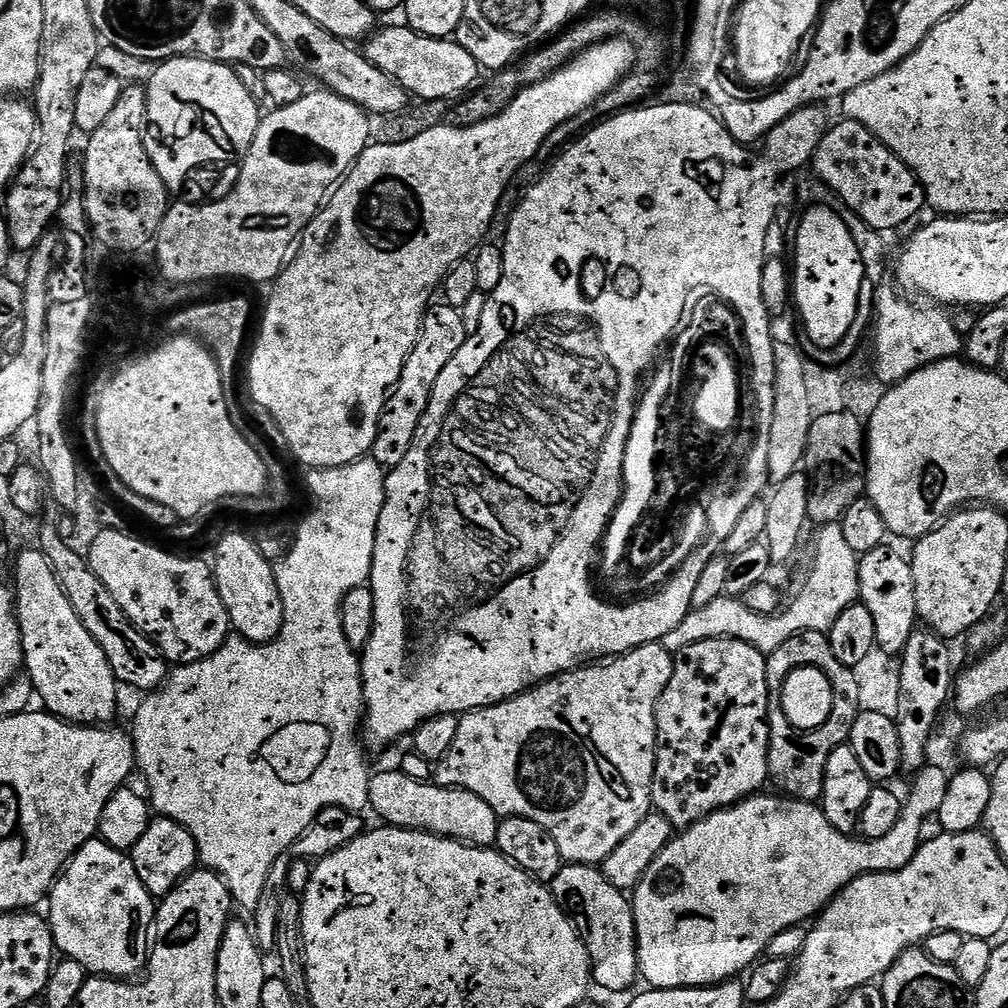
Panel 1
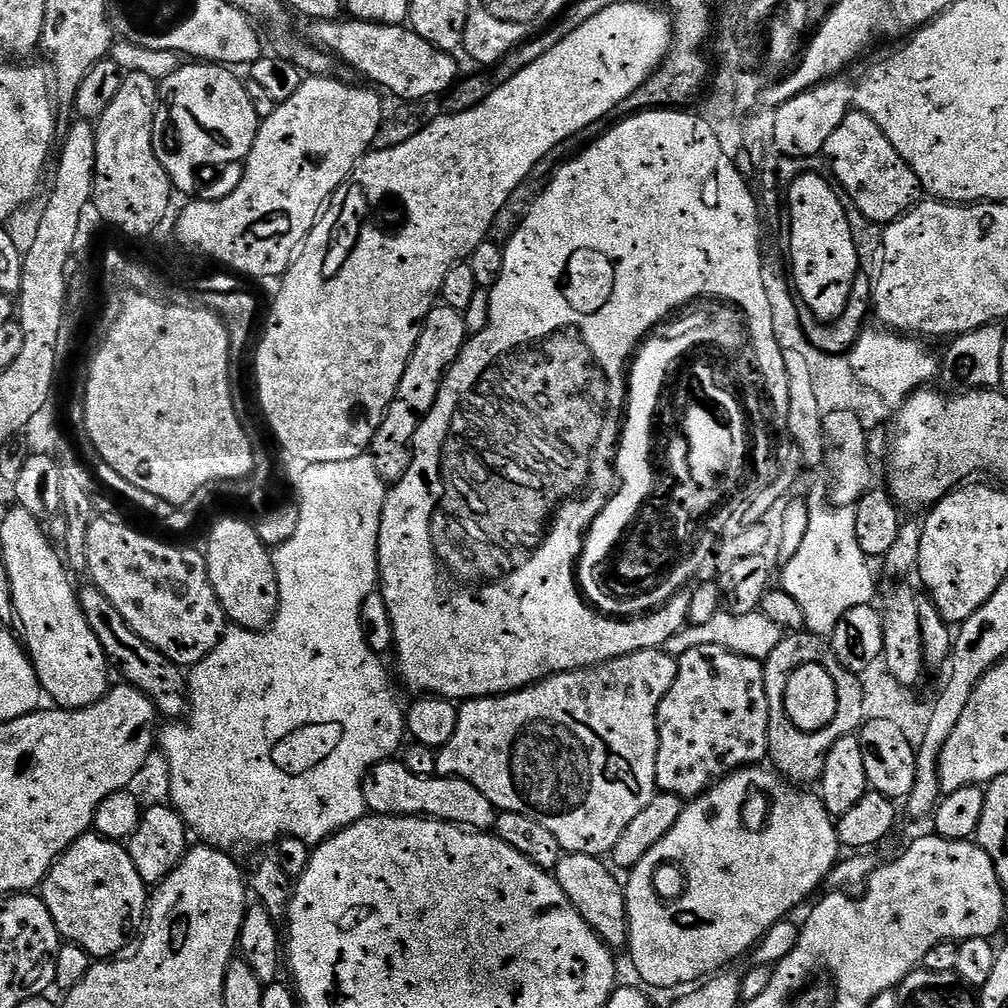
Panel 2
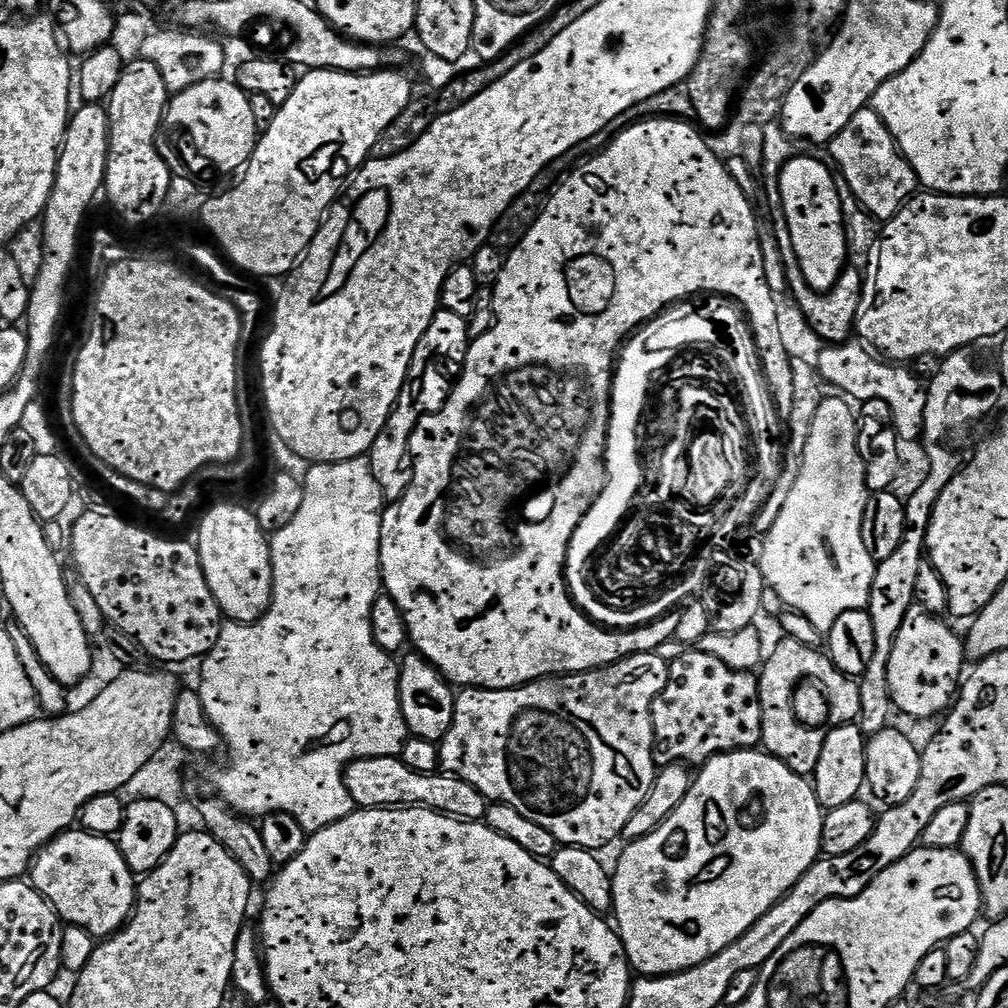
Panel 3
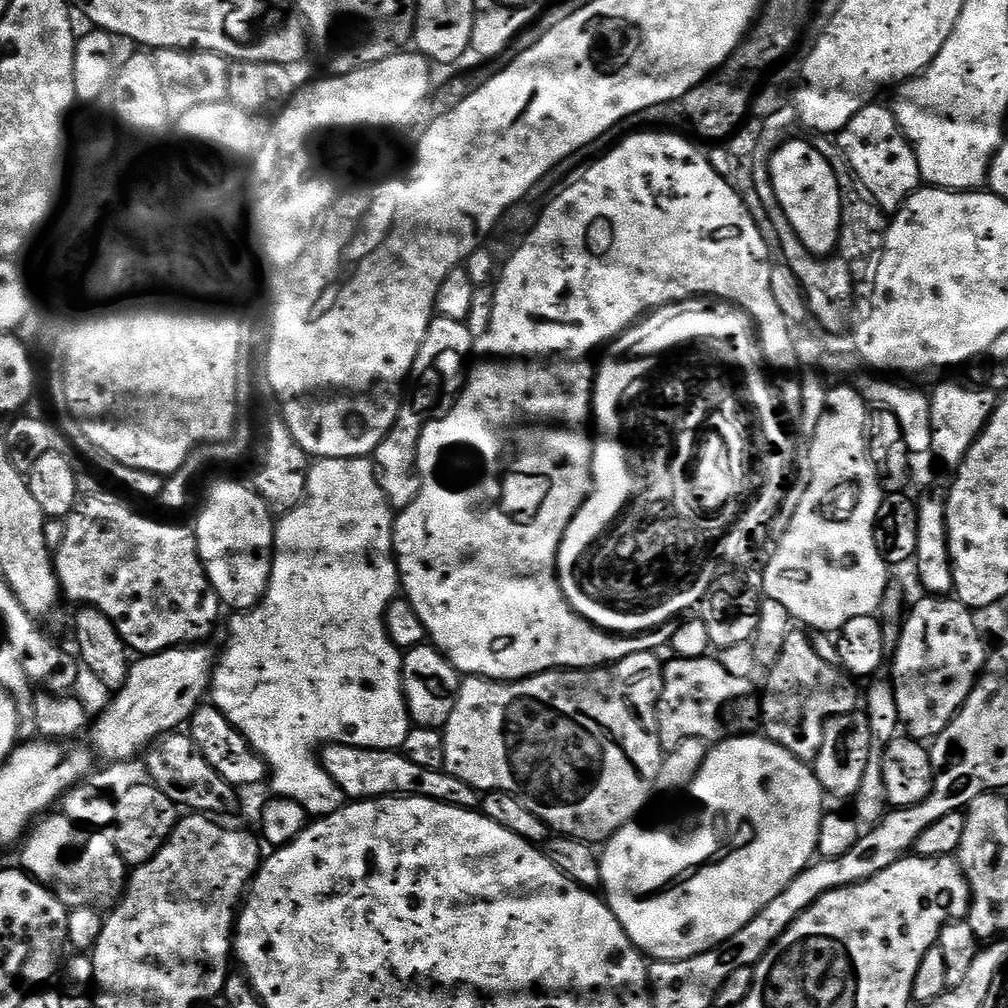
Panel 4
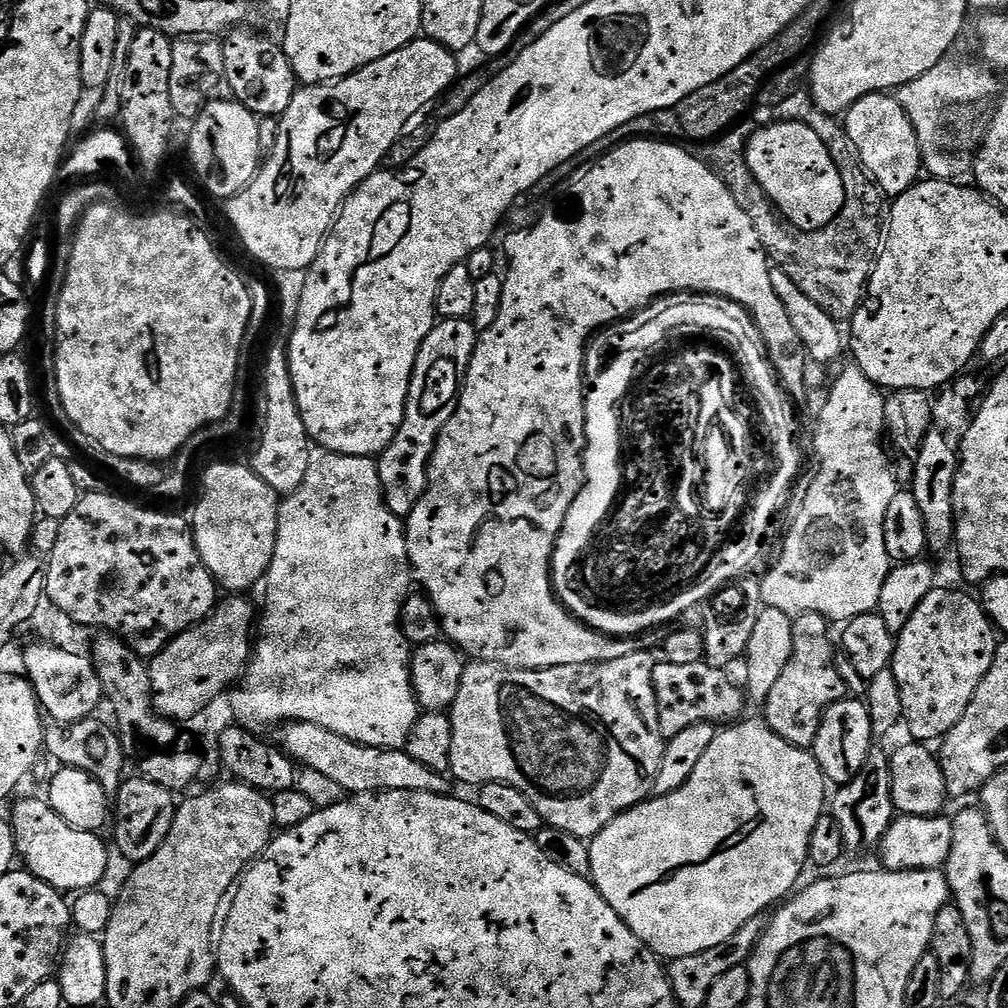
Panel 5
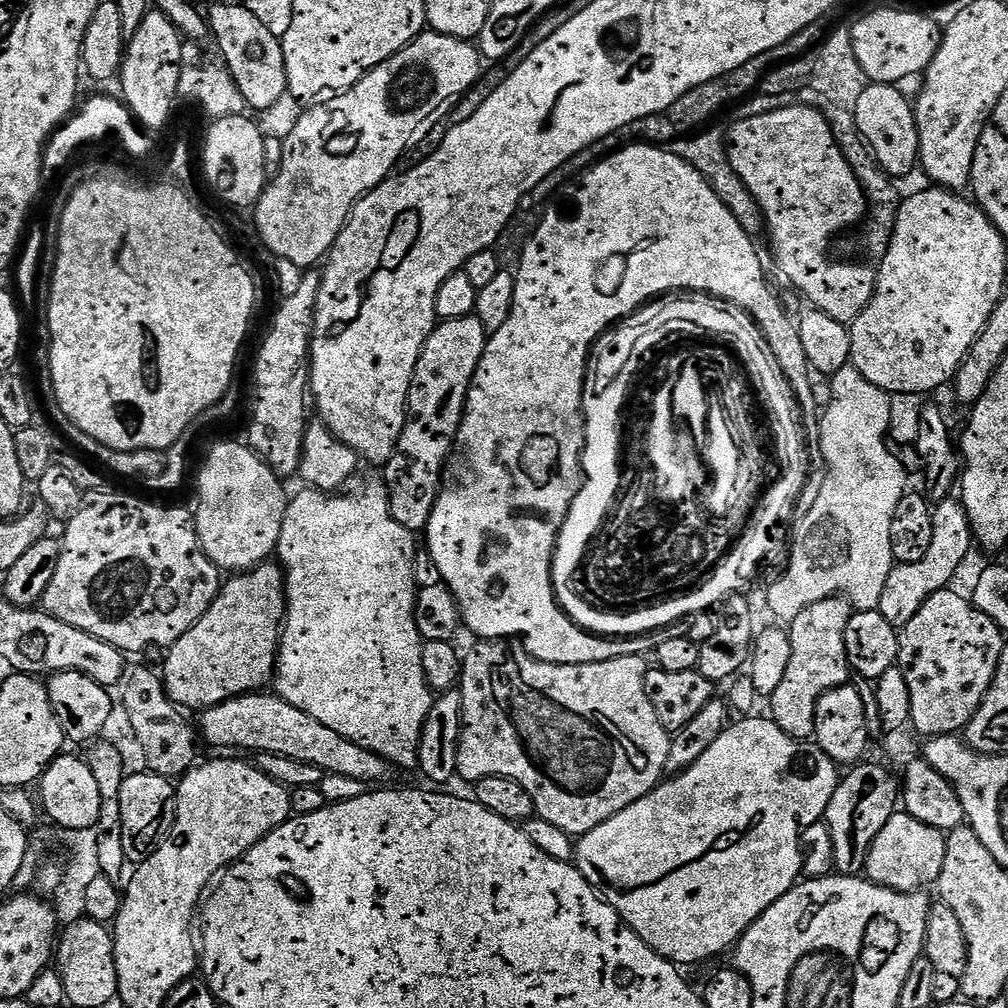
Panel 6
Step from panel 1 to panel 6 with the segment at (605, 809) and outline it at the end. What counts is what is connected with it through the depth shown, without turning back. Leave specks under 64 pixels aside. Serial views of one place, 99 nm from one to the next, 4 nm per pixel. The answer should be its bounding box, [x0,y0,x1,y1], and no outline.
[456,638,672,838]

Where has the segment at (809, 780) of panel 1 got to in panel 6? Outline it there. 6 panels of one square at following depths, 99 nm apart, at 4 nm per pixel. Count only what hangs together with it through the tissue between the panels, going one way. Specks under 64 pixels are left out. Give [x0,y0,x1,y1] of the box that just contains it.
[770,596,853,741]

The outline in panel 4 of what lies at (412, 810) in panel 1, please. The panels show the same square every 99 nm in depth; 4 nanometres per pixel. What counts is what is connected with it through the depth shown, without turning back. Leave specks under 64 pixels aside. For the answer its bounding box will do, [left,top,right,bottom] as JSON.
[319,744,478,809]

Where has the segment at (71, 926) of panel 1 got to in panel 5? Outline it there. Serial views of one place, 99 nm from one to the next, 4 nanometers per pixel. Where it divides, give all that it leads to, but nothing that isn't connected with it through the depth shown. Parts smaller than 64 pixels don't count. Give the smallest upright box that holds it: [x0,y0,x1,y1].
[10,799,108,894]

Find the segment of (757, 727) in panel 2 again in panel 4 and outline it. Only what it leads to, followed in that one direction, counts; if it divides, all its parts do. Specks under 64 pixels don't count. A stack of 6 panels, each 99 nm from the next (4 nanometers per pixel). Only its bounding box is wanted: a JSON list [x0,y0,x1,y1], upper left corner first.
[656,655,761,749]

